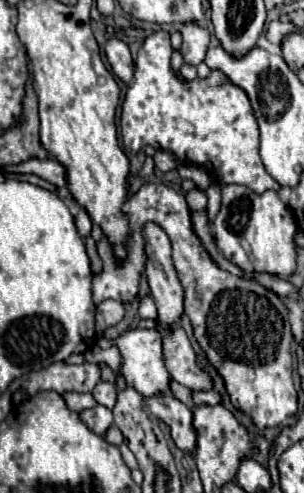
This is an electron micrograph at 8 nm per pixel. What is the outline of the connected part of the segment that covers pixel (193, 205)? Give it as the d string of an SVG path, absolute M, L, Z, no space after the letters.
M192 190L186 194L186 202L192 212L204 212L206 210L206 196L198 190Z

